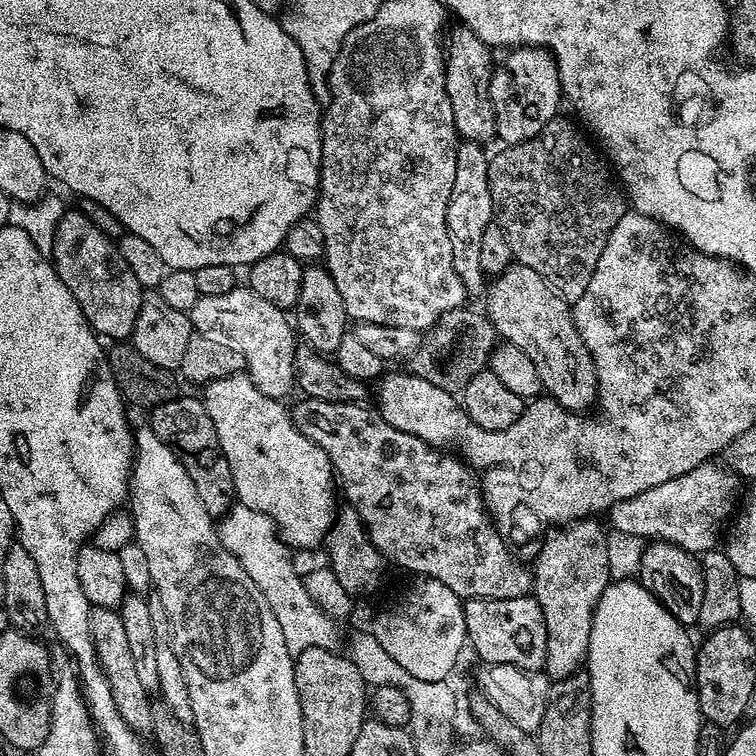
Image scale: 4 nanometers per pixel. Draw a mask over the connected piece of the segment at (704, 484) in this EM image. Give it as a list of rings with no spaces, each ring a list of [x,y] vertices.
[[[723,463],[700,464],[678,478],[646,490],[641,496],[621,498],[608,509],[606,520],[622,534],[638,534],[652,542],[665,540],[693,554],[711,552],[721,543],[720,527],[724,519],[728,515],[729,519],[737,507],[736,483],[736,473]]]

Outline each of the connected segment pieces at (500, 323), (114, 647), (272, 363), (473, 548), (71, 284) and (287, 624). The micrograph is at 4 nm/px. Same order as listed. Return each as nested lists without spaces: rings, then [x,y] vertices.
[[[513,262],[501,276],[495,277],[488,288],[488,308],[486,315],[488,320],[494,326],[497,337],[505,344],[518,346],[522,354],[534,362],[538,369],[538,378],[540,379],[541,389],[551,399],[557,400],[566,410],[577,414],[584,414],[589,411],[588,408],[597,403],[596,394],[596,367],[594,358],[590,358],[590,350],[586,350],[586,342],[582,342],[582,334],[578,334],[578,326],[572,317],[572,310],[569,301],[564,300],[557,294],[553,288],[548,285],[546,278],[530,266],[522,266]]]
[[[92,608],[90,638],[94,642],[96,660],[106,674],[106,682],[110,682],[110,694],[114,698],[114,706],[118,706],[118,714],[122,714],[126,726],[130,726],[135,732],[151,733],[150,714],[153,703],[150,701],[150,693],[142,690],[142,681],[138,679],[134,667],[134,657],[130,651],[119,611],[114,608]]]
[[[237,286],[230,290],[230,294],[210,294],[200,296],[198,302],[188,313],[188,319],[192,322],[192,327],[197,333],[211,334],[226,346],[238,350],[244,355],[244,366],[246,375],[252,379],[254,386],[262,390],[262,394],[284,398],[288,391],[293,391],[296,382],[296,345],[298,343],[298,333],[293,321],[286,317],[285,309],[278,306],[270,306],[266,298],[258,298],[251,288],[247,286]]]
[[[307,398],[301,401],[297,408],[291,409],[292,420],[298,430],[310,438],[310,442],[326,450],[342,492],[344,487],[350,499],[364,500],[364,504],[355,505],[356,513],[365,520],[368,538],[381,556],[391,563],[393,560],[408,572],[417,572],[417,577],[450,586],[450,590],[464,600],[522,598],[533,591],[534,576],[529,565],[527,568],[519,564],[512,553],[515,551],[496,532],[496,526],[484,506],[479,479],[459,455],[433,448],[431,444],[422,442],[422,438],[414,438],[402,430],[394,430],[394,426],[387,424],[371,407]]]
[[[68,210],[58,222],[50,259],[93,332],[108,342],[127,341],[134,322],[138,322],[142,289],[138,278],[134,278],[134,270],[126,266],[117,241],[103,232],[91,215]]]
[[[236,502],[219,521],[218,531],[224,549],[238,558],[242,570],[250,574],[254,586],[262,590],[270,610],[274,612],[274,618],[278,620],[278,626],[282,628],[282,638],[285,639],[289,652],[295,654],[307,648],[332,650],[337,647],[336,643],[340,640],[336,633],[337,621],[307,593],[301,573],[296,573],[296,568],[292,565],[293,553],[280,539],[271,516]]]

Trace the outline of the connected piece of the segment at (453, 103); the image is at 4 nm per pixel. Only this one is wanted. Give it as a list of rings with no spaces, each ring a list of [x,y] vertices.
[[[456,26],[456,29],[450,32],[447,33],[448,44],[446,40],[442,63],[446,94],[450,100],[450,110],[454,114],[454,126],[457,133],[465,140],[488,142],[488,139],[496,136],[494,112],[488,97],[488,87],[494,71],[493,53],[469,28]]]

